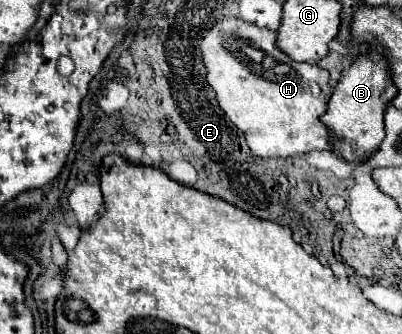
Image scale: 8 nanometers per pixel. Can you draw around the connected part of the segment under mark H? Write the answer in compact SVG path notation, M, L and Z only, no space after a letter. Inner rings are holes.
M224 19L218 23L200 43L202 57L208 69L208 83L216 91L218 103L232 123L246 135L246 143L256 157L302 157L310 151L330 151L332 153L332 135L328 127L320 121L326 113L326 105L332 95L330 73L314 63L292 61L276 45L276 33L260 29L242 19ZM316 83L318 93L312 91Z

